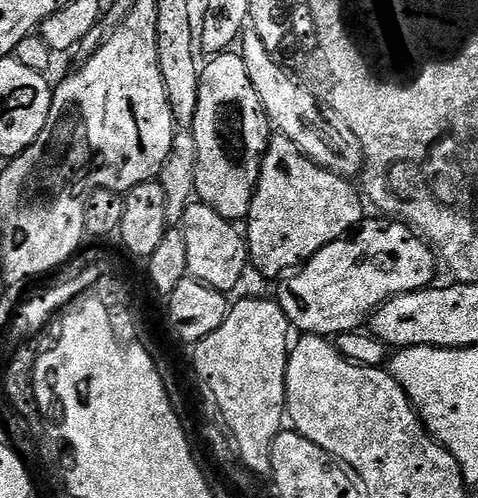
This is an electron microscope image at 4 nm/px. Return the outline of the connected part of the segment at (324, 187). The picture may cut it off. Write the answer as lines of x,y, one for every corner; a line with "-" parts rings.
273,132
272,137
268,140
268,146
266,147
266,155
262,159
262,171
258,175
258,183
256,184
256,190
252,196
252,202
250,203
250,211
246,218
246,226
248,225
248,231
246,229
246,242
248,250
248,260
250,265
258,270
267,279
283,278
285,275
297,270
301,265
305,265
309,259
314,255
318,255
318,251
322,251
322,247
326,247
330,243
347,238
349,234
357,228
356,225
356,193
358,197
358,189
355,184
351,185
347,176
331,173
322,165
316,161
310,160
310,158
298,147
298,145
292,142
291,139
286,139
286,135
282,135
278,132

